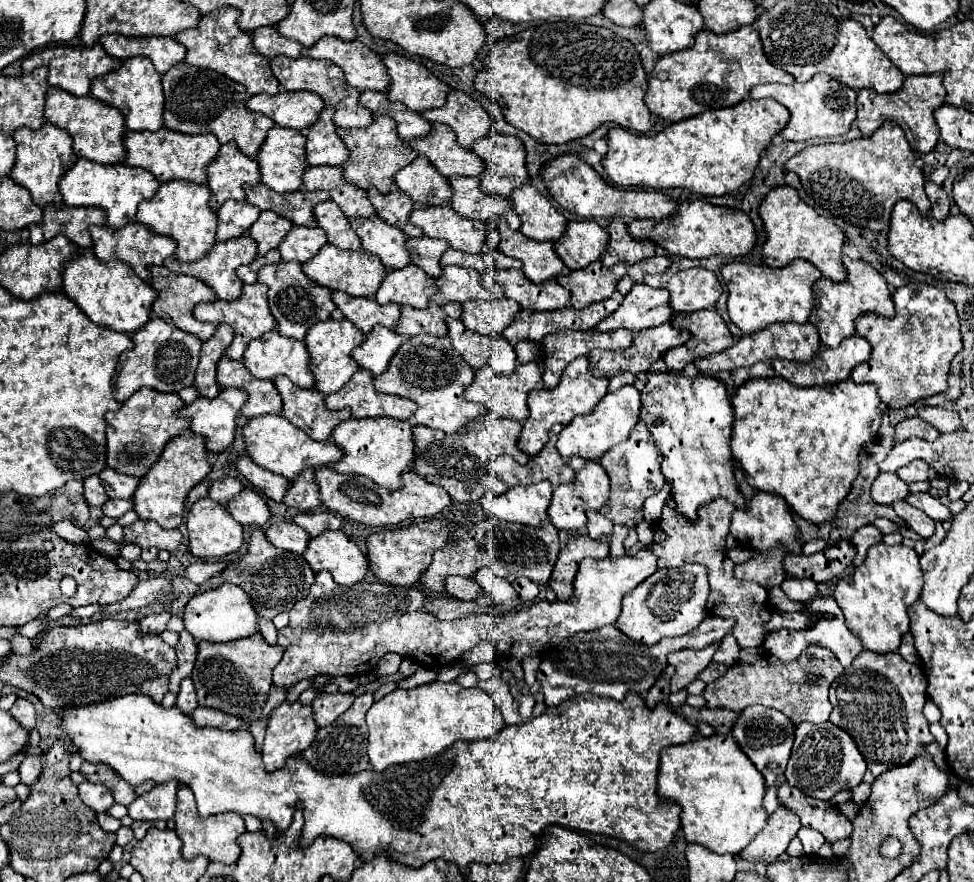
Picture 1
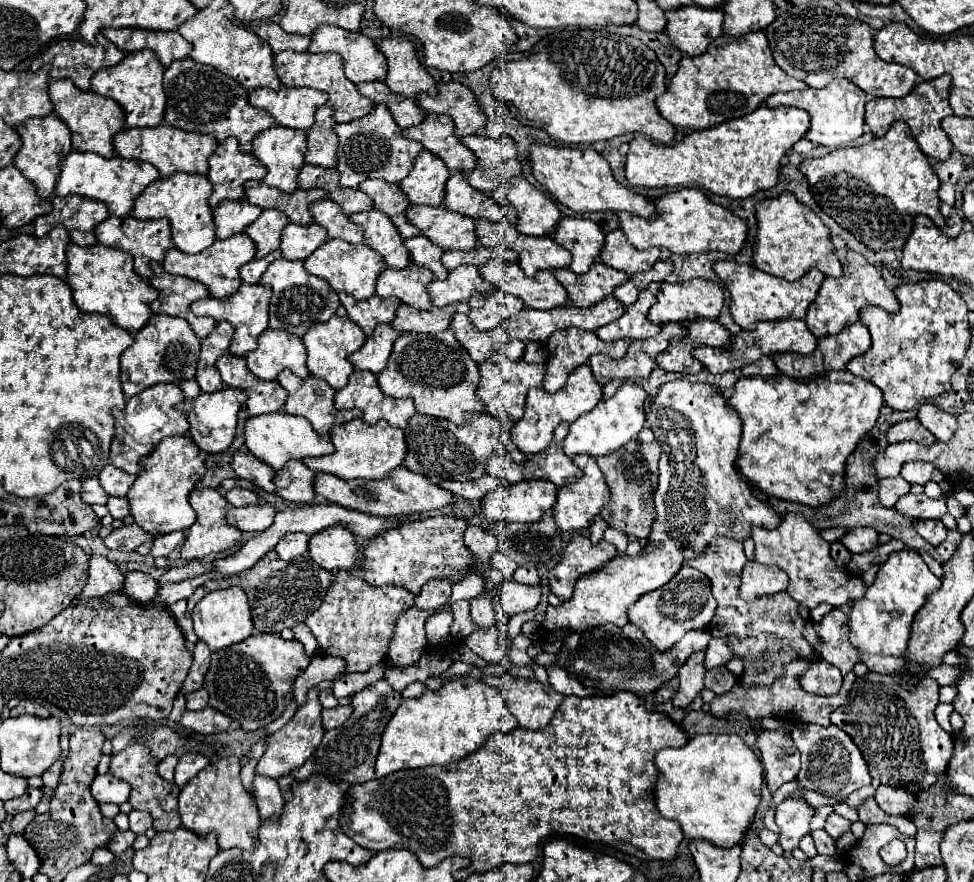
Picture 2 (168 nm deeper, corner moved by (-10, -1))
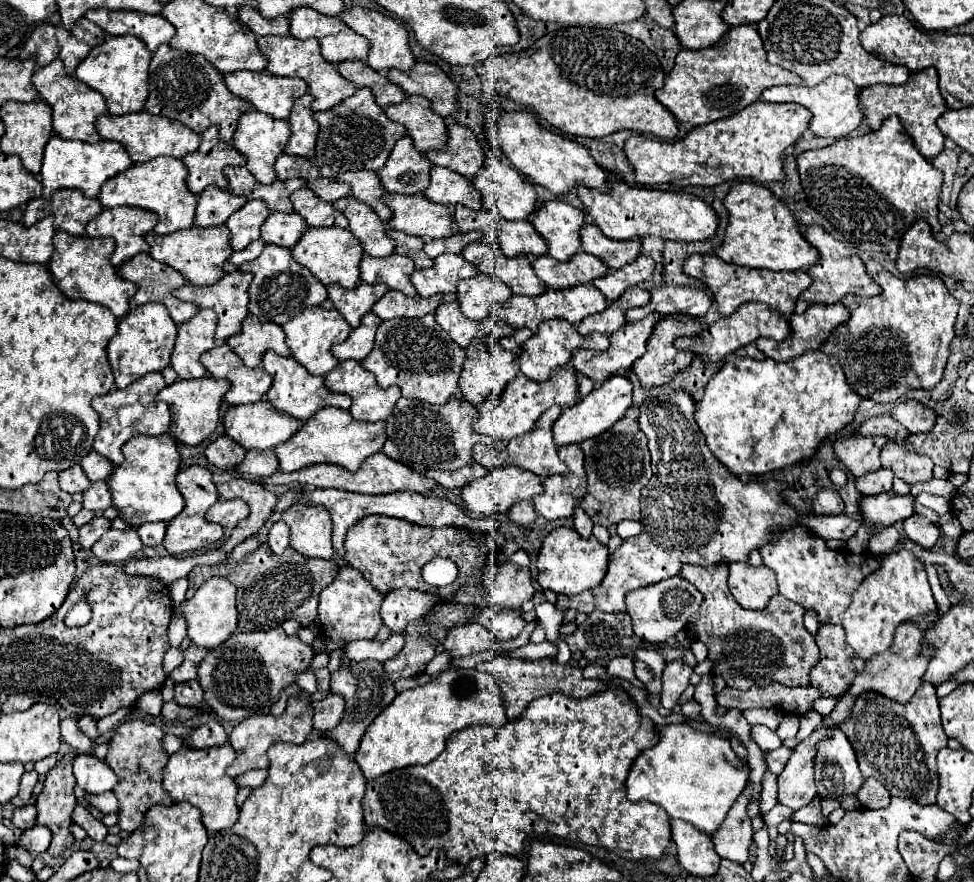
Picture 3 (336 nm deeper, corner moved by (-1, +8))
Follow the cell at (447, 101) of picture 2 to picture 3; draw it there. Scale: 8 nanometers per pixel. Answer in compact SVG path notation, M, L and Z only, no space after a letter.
M416 61L410 71L388 69L386 77L392 83L400 85L406 93L430 99L434 113L438 113L440 117L450 117L458 109L456 83L434 63Z

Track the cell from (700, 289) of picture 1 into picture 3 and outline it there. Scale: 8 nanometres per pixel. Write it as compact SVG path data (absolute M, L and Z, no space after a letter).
M662 285L658 289L650 291L652 299L644 307L630 309L626 315L626 321L640 321L650 313L660 315L690 315L690 317L702 317L710 309L710 297L702 289L694 287L674 287L674 285Z

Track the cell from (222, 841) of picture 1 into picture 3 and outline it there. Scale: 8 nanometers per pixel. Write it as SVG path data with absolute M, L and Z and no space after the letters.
M182 745L180 751L170 755L164 767L162 785L170 793L172 801L188 801L194 807L198 807L202 813L202 823L210 833L232 827L238 819L238 807L234 801L238 787L234 779L226 775L226 767L232 765L234 759L236 753L230 745L208 747L208 749L194 749L190 745Z

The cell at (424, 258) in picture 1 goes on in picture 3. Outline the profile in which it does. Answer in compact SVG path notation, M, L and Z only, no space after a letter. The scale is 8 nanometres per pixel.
M388 229L386 235L390 239L396 241L396 253L398 255L408 255L414 263L416 263L416 269L426 269L426 267L432 267L434 261L424 253L424 241L420 237L414 237L414 235L406 235L402 231L394 231L394 229Z

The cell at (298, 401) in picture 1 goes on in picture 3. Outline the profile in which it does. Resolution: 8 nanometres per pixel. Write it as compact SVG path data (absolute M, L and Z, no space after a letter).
M274 351L264 353L262 357L262 367L272 375L272 387L268 389L266 397L268 401L278 409L284 411L292 417L296 417L298 421L308 421L318 409L322 407L340 407L340 409L350 409L352 401L348 395L340 395L340 393L332 393L326 389L324 385L324 377L316 377L312 373L308 373L294 357L282 357L276 355Z

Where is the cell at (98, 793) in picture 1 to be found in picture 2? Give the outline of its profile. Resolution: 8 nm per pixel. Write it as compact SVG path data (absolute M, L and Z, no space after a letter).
M103 774L103 776L95 776L93 784L91 784L91 794L99 804L117 804L121 806L123 802L127 802L131 792L131 786L111 774Z

